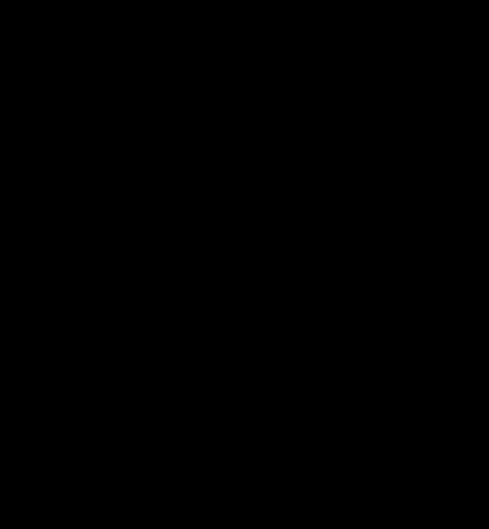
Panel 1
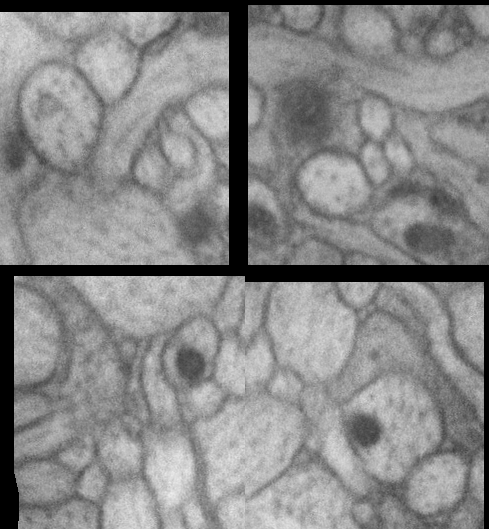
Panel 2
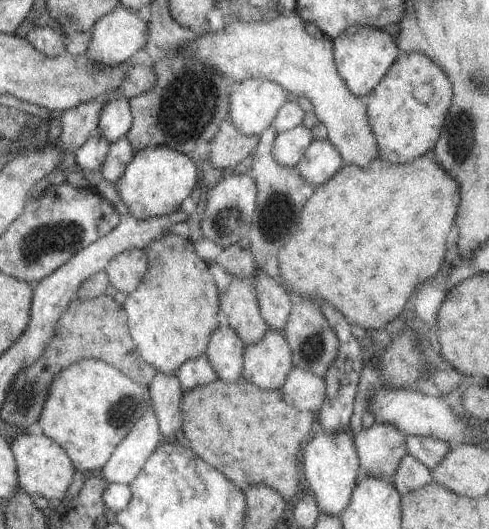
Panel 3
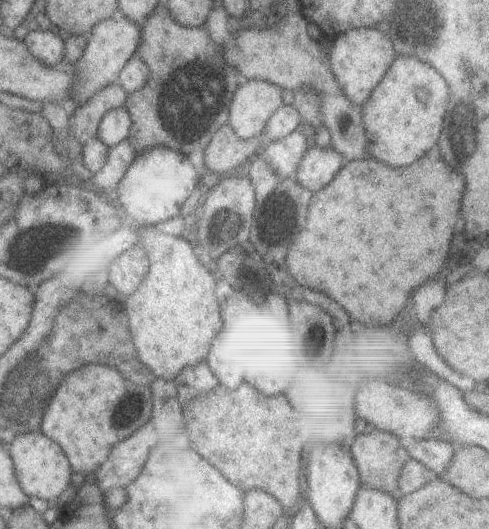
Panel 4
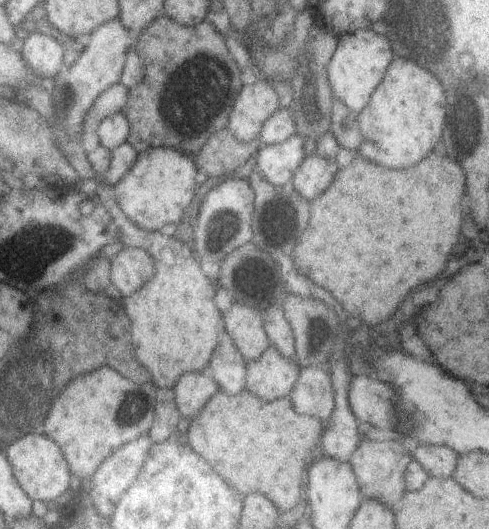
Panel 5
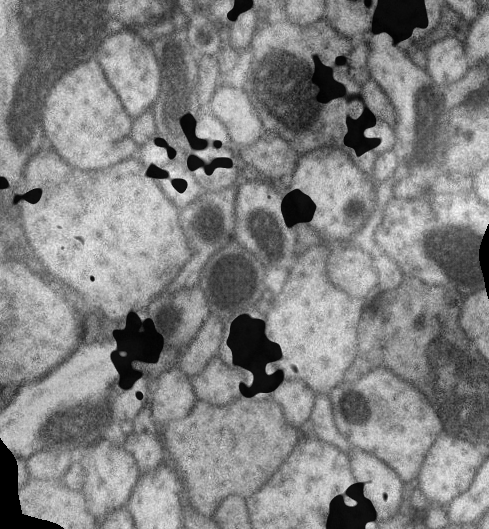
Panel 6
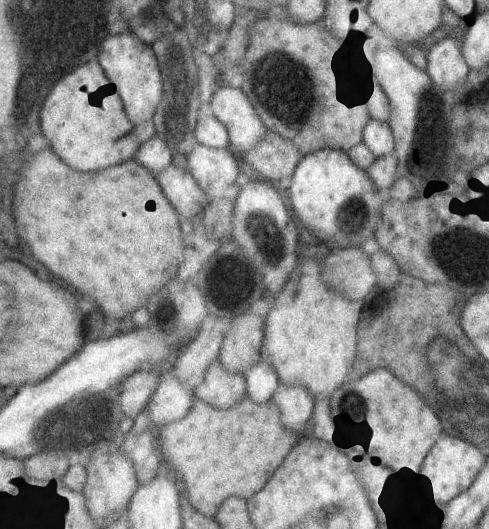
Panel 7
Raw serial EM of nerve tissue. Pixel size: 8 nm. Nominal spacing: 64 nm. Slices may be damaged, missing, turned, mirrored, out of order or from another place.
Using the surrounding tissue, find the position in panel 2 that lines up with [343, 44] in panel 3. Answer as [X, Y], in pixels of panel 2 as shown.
[129, 56]

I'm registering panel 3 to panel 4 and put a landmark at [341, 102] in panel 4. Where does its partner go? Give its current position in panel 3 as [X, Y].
[341, 102]

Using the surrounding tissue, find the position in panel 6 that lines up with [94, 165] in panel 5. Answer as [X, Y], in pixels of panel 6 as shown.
[394, 165]

